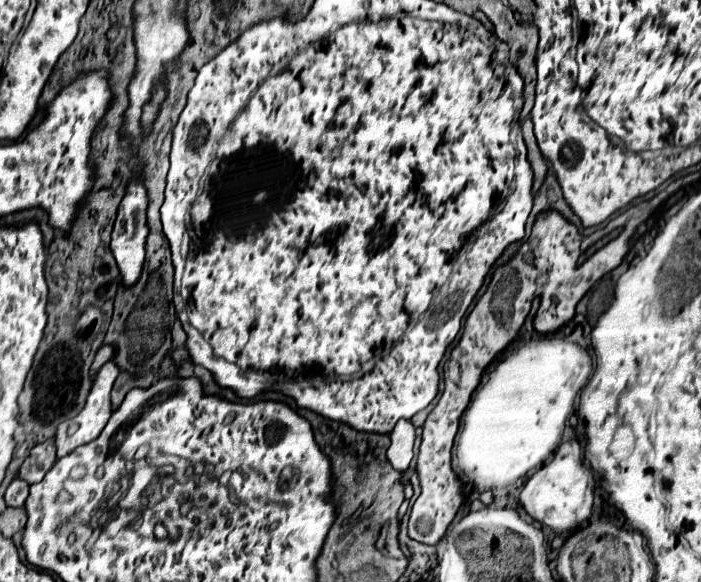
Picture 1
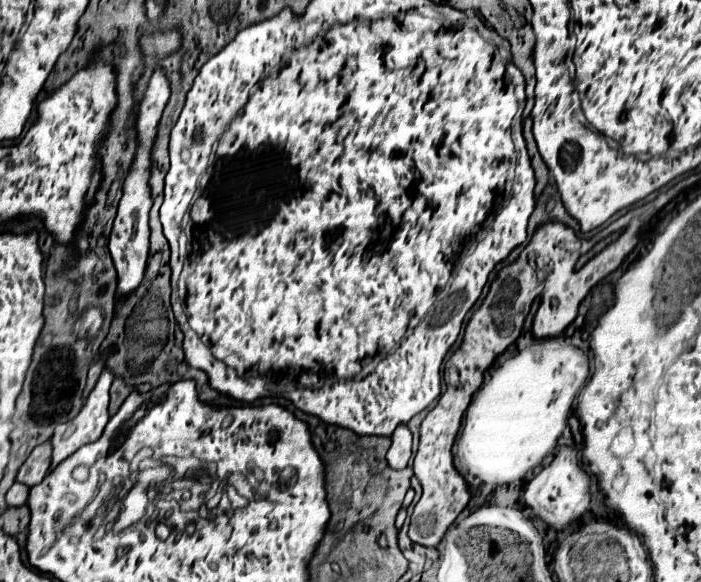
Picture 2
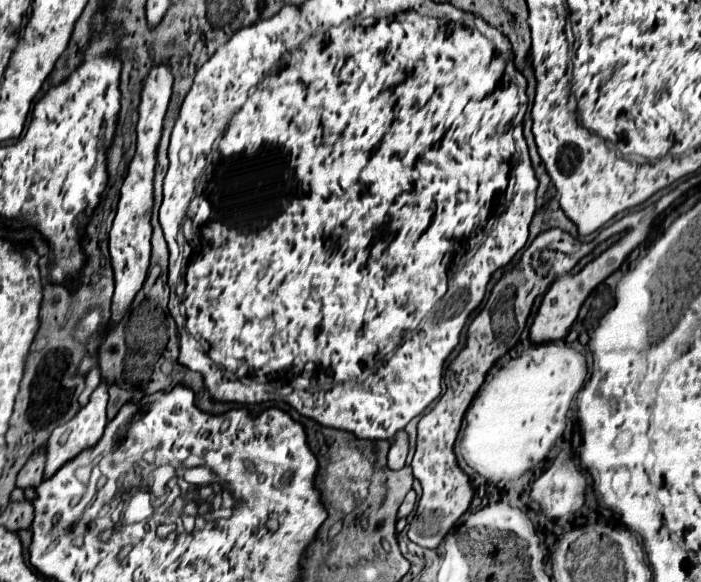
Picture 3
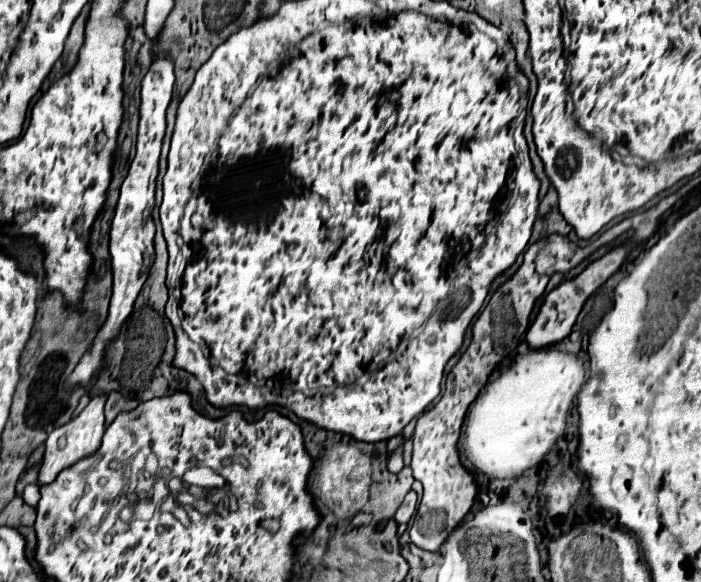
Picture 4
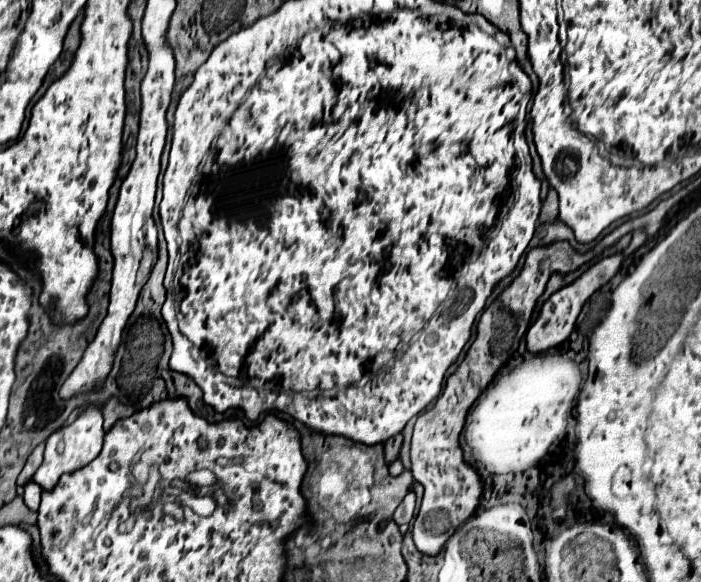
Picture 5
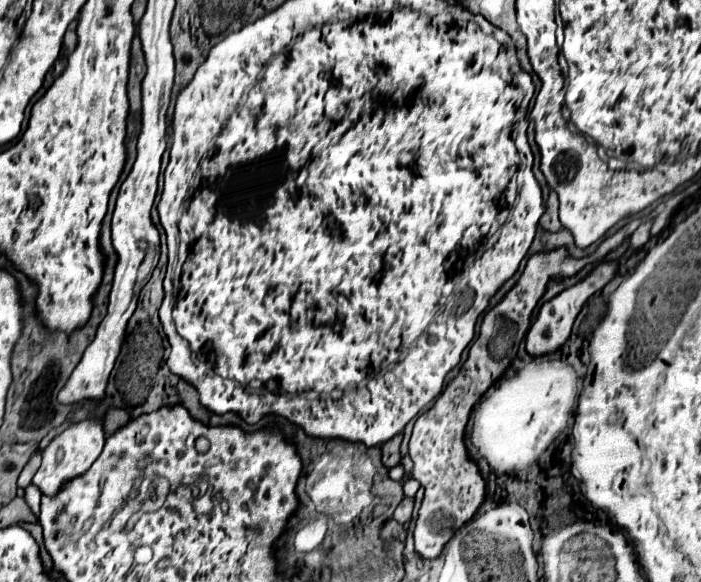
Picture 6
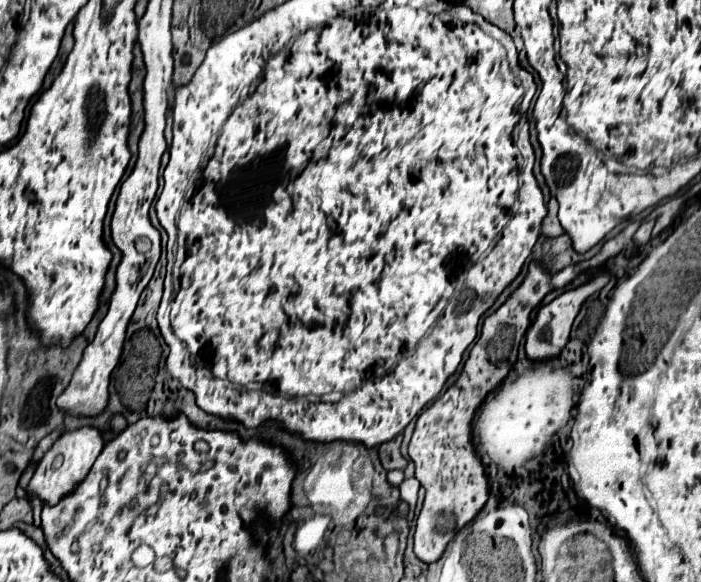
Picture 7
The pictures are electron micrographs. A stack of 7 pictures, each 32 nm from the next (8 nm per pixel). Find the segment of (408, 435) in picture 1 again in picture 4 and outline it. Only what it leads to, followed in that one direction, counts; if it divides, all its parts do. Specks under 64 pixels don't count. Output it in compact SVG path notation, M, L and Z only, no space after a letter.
M398 446L390 456L388 456L388 470L390 472L400 472L404 468L404 448Z

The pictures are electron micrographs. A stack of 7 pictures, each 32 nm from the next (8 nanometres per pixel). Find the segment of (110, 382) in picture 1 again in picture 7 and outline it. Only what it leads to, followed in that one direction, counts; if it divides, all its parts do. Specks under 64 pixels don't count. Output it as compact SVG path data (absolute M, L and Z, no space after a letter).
M80 426L72 432L64 432L50 446L50 450L42 456L38 470L34 472L34 476L28 484L28 492L38 494L42 502L56 502L60 496L64 496L64 492L70 492L74 488L74 484L80 482L88 474L94 460L102 452L102 448L104 448L104 438L96 426Z

